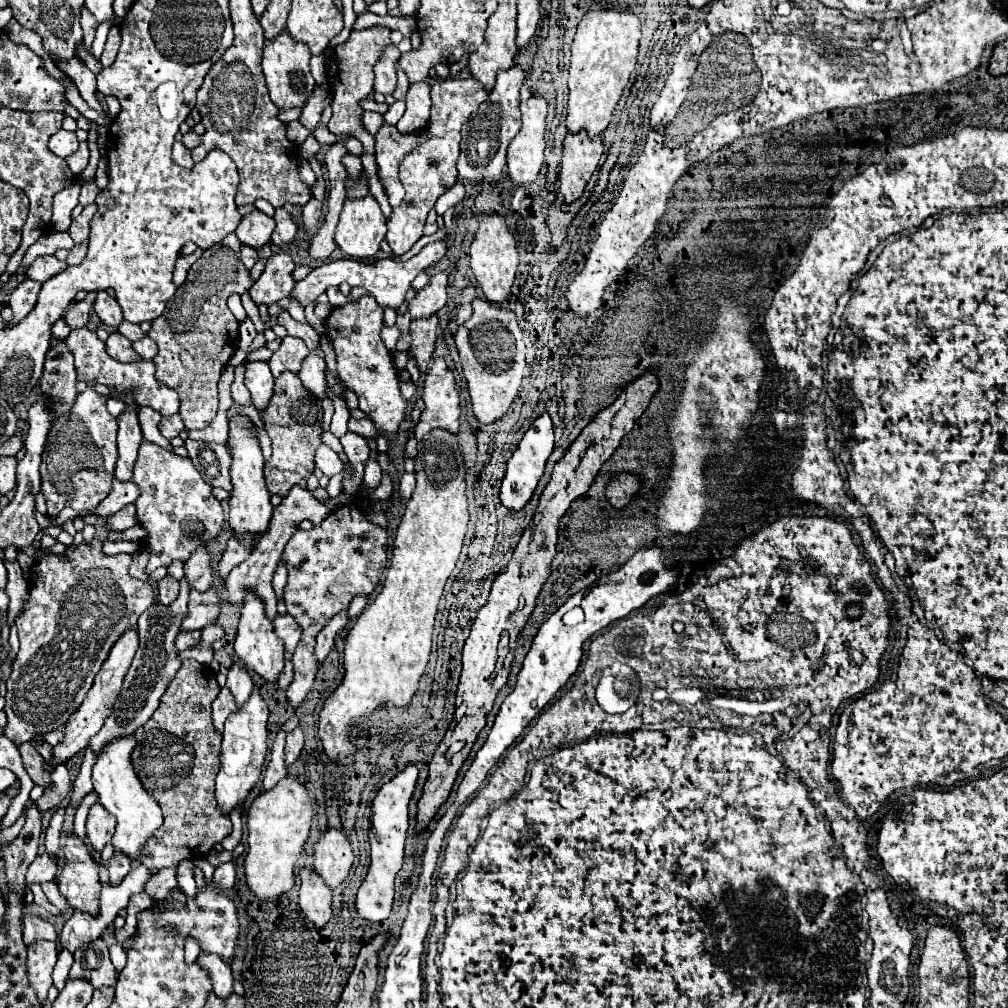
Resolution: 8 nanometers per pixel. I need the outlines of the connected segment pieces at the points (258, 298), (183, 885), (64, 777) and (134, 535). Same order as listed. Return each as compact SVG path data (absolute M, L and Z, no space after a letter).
M284 250L272 252L266 258L266 268L262 276L252 284L250 296L256 304L276 304L282 298L290 296L290 290L294 290L296 280L292 278L296 264Z
M184 859L177 867L178 887L189 897L194 898L197 892L197 885L193 875L192 860Z
M58 764L52 772L52 784L44 790L42 798L36 800L36 806L40 810L48 810L48 808L54 808L58 806L72 790L72 782L70 782L70 774L68 774L68 768L64 764Z
M138 524L124 530L124 532L108 532L110 542L116 542L116 540L144 540L144 536L146 536L146 530Z

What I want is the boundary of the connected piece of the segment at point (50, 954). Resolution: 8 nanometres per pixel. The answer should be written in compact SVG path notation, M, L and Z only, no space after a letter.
M38 940L28 946L28 958L26 958L28 978L40 1002L48 998L48 990L52 988L52 970L54 970L56 958L58 958L58 950L54 942Z

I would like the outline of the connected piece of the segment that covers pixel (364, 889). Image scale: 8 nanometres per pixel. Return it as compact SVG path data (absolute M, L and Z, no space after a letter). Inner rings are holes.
M406 764L400 774L396 774L390 782L386 782L378 790L378 794L372 802L372 814L370 814L372 864L358 890L358 896L356 896L358 914L370 922L382 922L390 916L392 898L394 898L394 876L402 868L404 840L406 840L406 830L408 830L408 802L414 792L416 778L418 778L418 764Z

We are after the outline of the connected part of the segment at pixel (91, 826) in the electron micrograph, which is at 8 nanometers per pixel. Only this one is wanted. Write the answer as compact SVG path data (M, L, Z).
M94 804L90 808L88 822L86 822L86 836L90 846L96 852L102 852L102 848L110 842L114 834L114 826L116 826L116 820L110 818L110 814L100 804Z

